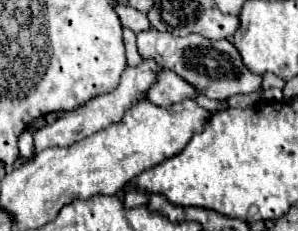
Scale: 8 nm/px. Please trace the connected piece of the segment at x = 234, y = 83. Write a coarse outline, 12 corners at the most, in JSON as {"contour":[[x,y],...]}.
{"contour":[[137,35],[143,59],[175,71],[209,99],[253,93],[227,39]]}

